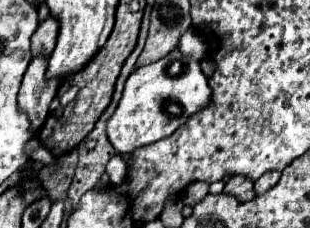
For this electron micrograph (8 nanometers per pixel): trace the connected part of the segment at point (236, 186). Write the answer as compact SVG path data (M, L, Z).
M238 175L230 177L230 181L228 181L226 187L224 187L224 193L236 197L238 203L244 203L244 201L250 201L250 199L256 197L256 195L254 195L254 183L252 183L250 179L238 177Z

